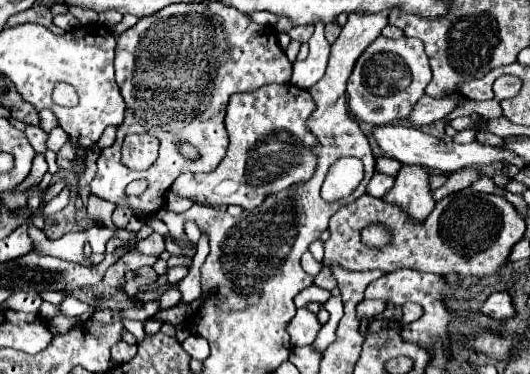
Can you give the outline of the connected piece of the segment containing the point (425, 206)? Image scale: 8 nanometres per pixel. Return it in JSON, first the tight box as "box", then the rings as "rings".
{"box":[384,165,436,221],"rings":[[[408,165],[400,169],[392,191],[384,195],[384,199],[400,205],[412,219],[422,221],[436,205],[436,201],[432,201],[432,193],[428,169],[420,169],[420,165]]]}

